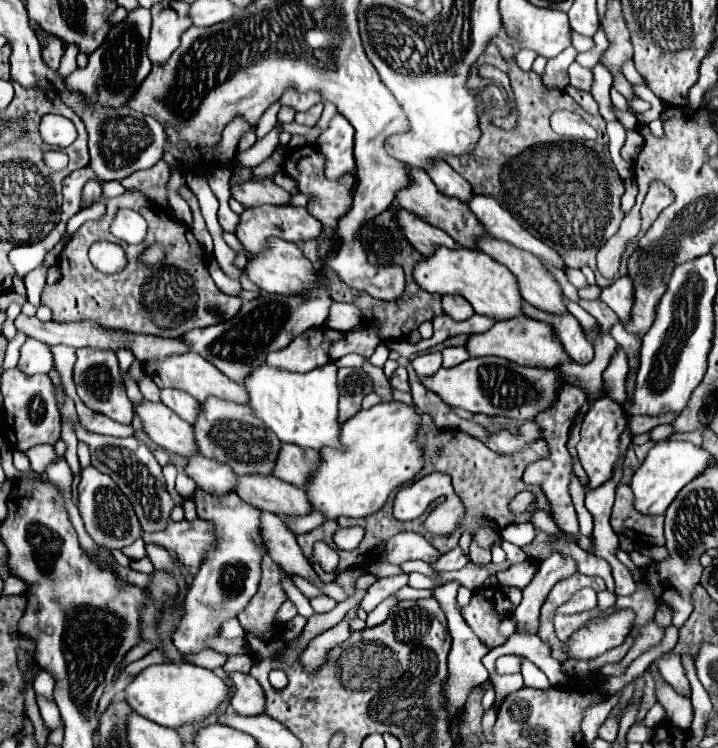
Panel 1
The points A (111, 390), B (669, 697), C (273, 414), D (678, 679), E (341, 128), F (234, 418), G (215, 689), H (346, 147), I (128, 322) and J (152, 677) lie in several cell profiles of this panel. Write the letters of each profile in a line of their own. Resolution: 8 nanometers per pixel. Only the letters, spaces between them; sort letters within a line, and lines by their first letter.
A
B
C
D
E H
F
G J
I

